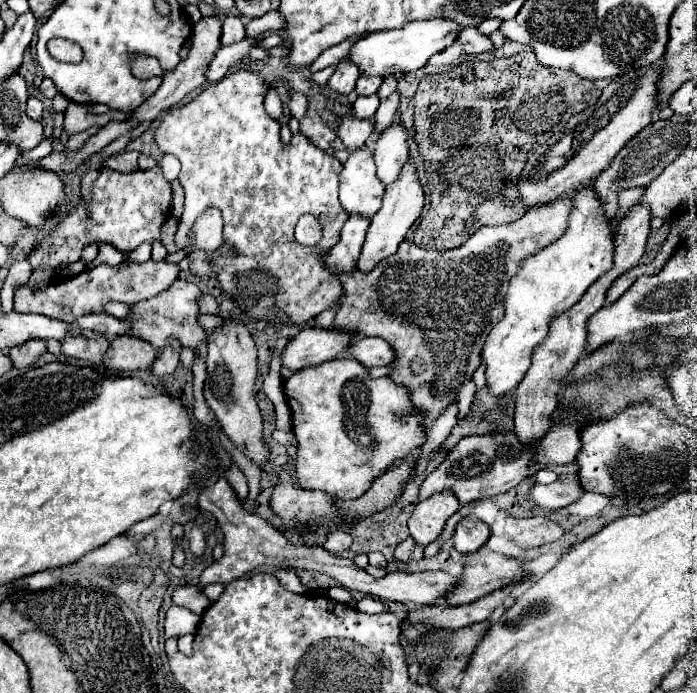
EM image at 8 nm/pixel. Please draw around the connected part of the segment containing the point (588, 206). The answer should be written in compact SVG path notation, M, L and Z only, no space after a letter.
M590 187L576 191L566 233L522 263L520 271L510 281L504 301L504 319L498 321L488 333L482 349L482 361L486 365L486 389L492 397L502 397L516 389L532 363L530 359L534 349L546 339L550 321L576 305L586 289L612 267L612 249L614 239L600 201L596 201Z

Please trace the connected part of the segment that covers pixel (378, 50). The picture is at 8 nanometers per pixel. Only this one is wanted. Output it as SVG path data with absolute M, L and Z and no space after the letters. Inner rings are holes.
M430 19L430 21L412 21L404 25L402 29L390 29L380 33L370 33L362 39L358 39L346 59L360 67L360 73L364 77L388 77L388 75L402 75L420 69L426 65L426 61L434 55L452 45L458 37L458 25L448 19Z

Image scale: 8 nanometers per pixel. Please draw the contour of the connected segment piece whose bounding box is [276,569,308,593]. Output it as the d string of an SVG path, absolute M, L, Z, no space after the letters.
M280 569L280 571L276 571L276 577L278 577L278 581L282 581L282 585L288 589L288 591L296 591L296 593L306 593L308 589L300 583L300 579L296 577L296 573L292 571L292 569Z

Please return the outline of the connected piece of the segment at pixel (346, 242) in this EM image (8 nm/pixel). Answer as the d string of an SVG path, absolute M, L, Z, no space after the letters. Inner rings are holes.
M350 215L350 219L342 227L340 241L326 253L324 265L334 273L352 273L356 271L356 261L360 255L360 247L366 237L366 229L370 225L368 217Z

